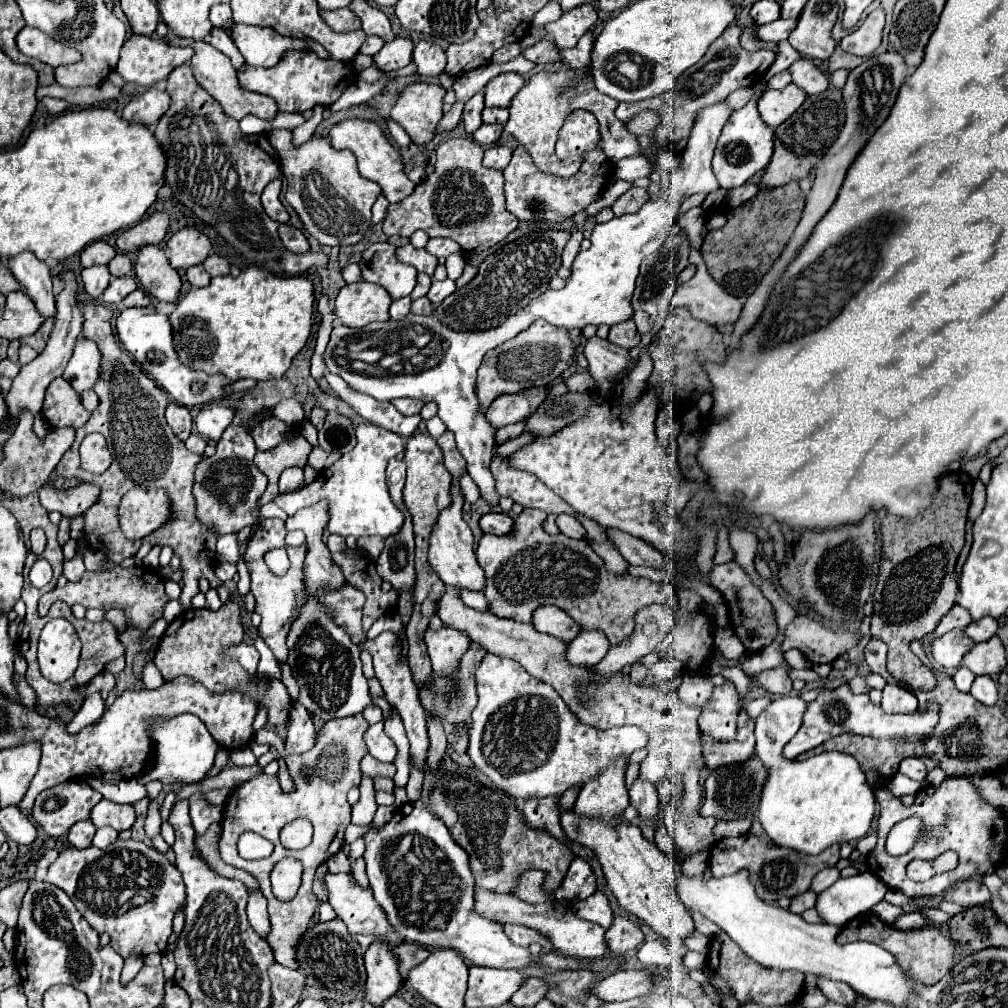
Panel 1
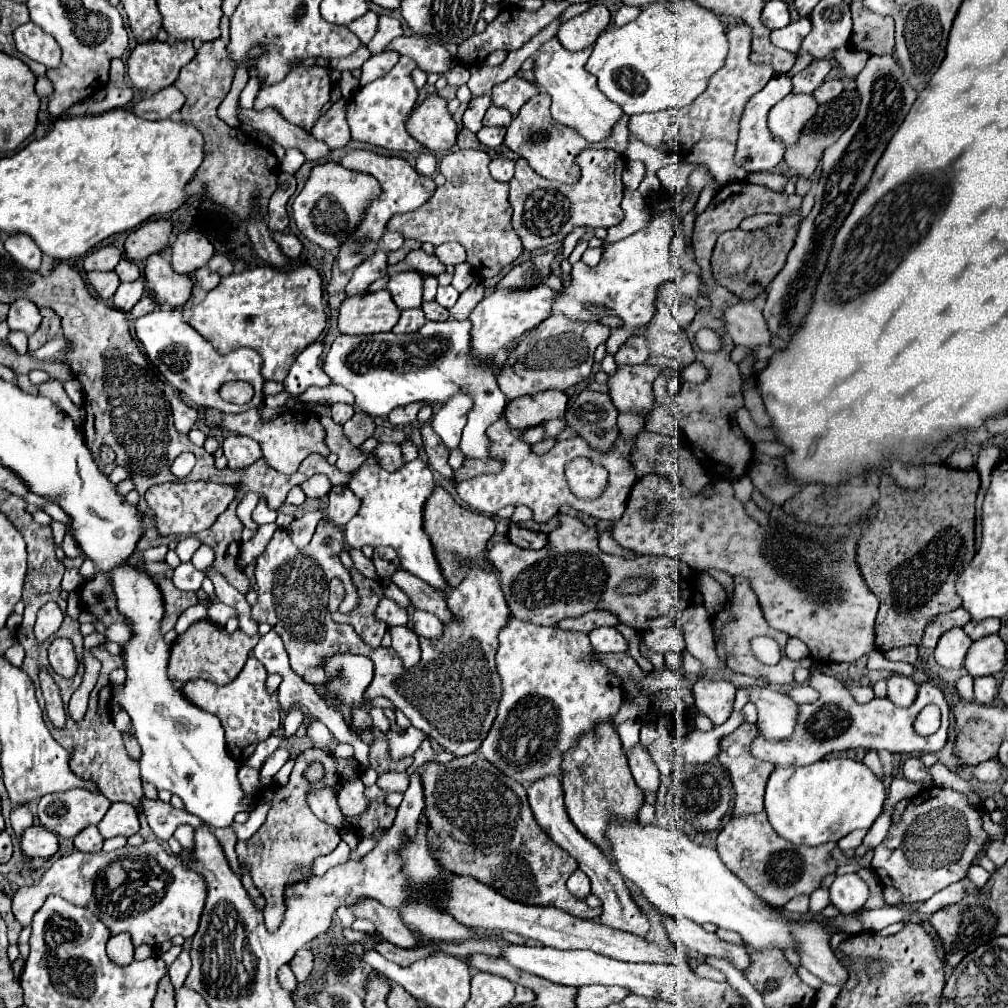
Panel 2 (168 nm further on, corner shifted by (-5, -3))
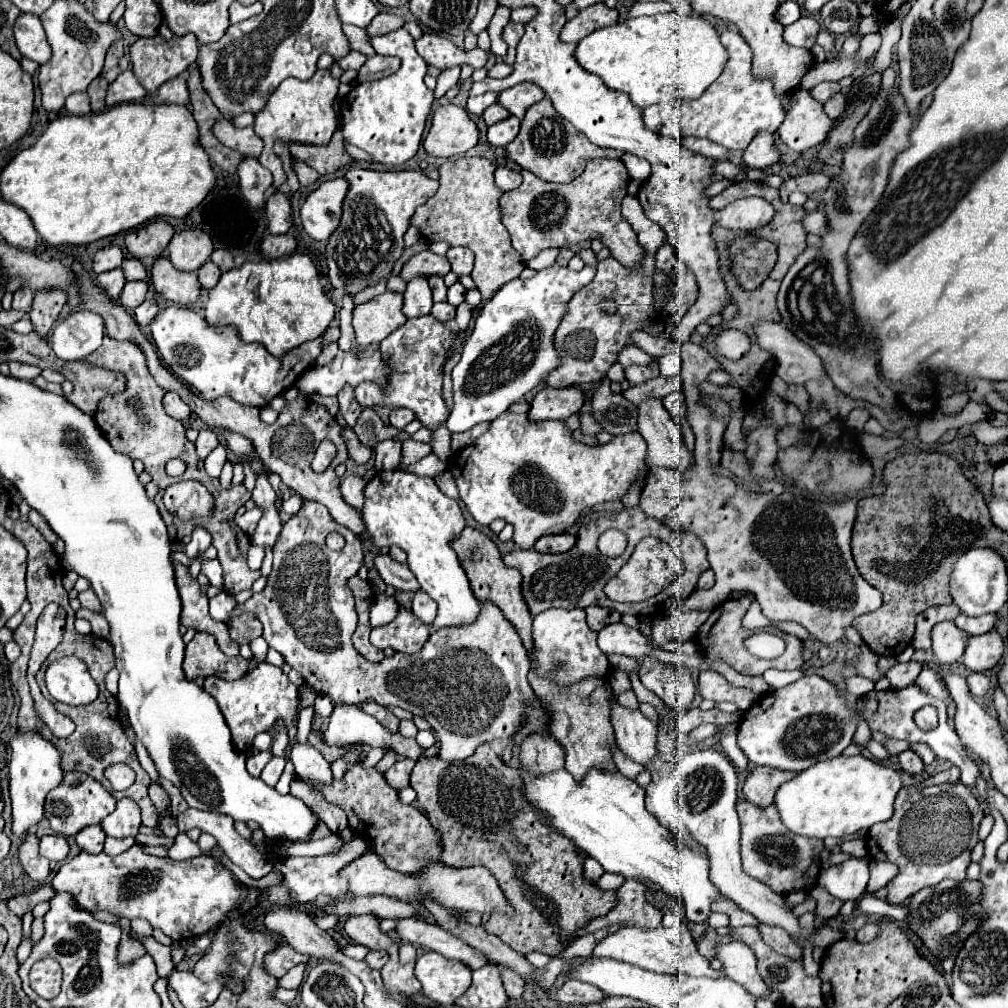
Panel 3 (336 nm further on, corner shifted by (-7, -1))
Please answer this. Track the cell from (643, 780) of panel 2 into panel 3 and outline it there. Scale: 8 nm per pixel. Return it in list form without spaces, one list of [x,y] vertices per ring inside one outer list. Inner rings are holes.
[[[613,697],[613,731],[617,745],[629,759],[645,765],[657,755],[657,725],[649,721],[639,709],[631,711],[619,705],[617,697]]]

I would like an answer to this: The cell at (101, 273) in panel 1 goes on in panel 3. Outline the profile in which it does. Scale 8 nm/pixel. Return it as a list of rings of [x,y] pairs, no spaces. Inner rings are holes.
[[[111,269],[107,273],[101,273],[97,275],[97,283],[101,285],[101,289],[111,297],[111,299],[117,299],[123,291],[123,285],[125,285],[125,275],[121,269]]]

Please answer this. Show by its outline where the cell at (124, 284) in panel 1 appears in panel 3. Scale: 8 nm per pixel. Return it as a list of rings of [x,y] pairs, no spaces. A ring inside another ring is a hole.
[[[131,281],[131,283],[125,283],[119,303],[125,309],[133,311],[137,305],[141,305],[145,301],[145,295],[147,295],[147,283],[145,281]]]

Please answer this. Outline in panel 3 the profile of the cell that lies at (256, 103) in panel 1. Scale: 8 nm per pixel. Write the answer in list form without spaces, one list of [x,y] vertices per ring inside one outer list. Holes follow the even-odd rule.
[[[339,129],[333,133],[331,143],[325,145],[325,147],[317,147],[317,145],[297,145],[295,143],[291,147],[291,151],[293,151],[293,157],[297,161],[307,163],[319,175],[329,175],[329,173],[339,171],[341,167],[347,167],[347,165],[353,165],[355,163],[355,159],[343,147],[343,135],[341,135]]]

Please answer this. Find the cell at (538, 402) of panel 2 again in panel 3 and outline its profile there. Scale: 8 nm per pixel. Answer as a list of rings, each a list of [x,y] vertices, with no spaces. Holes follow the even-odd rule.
[[[563,387],[541,389],[531,405],[529,417],[533,421],[547,421],[547,419],[569,419],[583,407],[585,395],[577,387]]]

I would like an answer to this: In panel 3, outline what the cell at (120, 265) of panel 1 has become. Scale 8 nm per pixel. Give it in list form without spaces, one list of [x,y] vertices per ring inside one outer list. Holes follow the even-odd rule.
[[[125,259],[123,265],[121,265],[127,281],[143,281],[147,277],[147,271],[145,267],[141,265],[139,259]]]

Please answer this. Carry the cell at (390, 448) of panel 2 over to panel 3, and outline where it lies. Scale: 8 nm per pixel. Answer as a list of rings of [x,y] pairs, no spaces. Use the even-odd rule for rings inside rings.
[[[345,427],[343,429],[343,439],[347,443],[347,449],[349,449],[349,457],[357,463],[357,465],[365,465],[371,457],[371,449],[367,449],[365,445],[361,445],[361,441],[357,439],[355,431],[351,427]]]

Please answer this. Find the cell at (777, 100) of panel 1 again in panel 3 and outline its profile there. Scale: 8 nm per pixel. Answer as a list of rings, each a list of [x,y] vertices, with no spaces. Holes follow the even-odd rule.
[[[797,89],[791,95],[791,109],[787,111],[787,117],[777,133],[789,149],[803,153],[821,145],[833,125],[835,123],[825,115],[823,105],[815,101],[809,91]]]

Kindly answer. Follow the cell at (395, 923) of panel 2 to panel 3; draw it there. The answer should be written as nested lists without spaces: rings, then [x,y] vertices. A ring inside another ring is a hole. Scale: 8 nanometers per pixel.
[[[399,919],[397,921],[397,935],[405,943],[421,945],[425,949],[433,949],[437,953],[443,953],[449,959],[461,961],[469,965],[469,969],[479,969],[489,965],[491,961],[485,959],[485,955],[471,945],[465,945],[459,937],[453,937],[453,933],[441,929],[437,923],[425,923],[417,919]]]

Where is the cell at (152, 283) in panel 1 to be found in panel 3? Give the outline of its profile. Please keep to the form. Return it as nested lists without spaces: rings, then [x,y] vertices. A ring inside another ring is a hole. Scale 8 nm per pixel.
[[[159,257],[155,261],[151,269],[151,281],[159,295],[183,307],[191,307],[201,291],[197,273],[185,273],[175,269],[167,257]]]

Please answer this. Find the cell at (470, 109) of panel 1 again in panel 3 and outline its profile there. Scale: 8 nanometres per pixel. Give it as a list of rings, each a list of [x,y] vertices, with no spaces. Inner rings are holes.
[[[485,93],[485,95],[477,95],[477,97],[469,97],[467,101],[467,111],[471,115],[481,115],[489,105],[493,105],[497,101],[497,93]]]

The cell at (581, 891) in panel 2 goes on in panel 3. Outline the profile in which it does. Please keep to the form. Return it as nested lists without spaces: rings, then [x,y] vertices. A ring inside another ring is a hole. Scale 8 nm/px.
[[[591,857],[585,859],[585,877],[591,879],[591,883],[595,883],[603,873],[605,873],[605,869],[597,861],[593,861]]]

